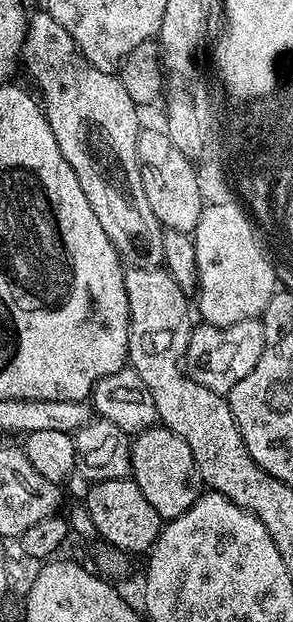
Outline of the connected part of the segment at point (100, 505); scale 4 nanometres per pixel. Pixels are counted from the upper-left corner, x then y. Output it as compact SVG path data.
M133 477L95 482L89 489L84 503L88 515L92 516L92 523L96 526L97 537L105 545L113 546L115 550L120 550L128 556L145 555L162 531L164 520L156 512L156 508L148 504L144 492L140 492Z

